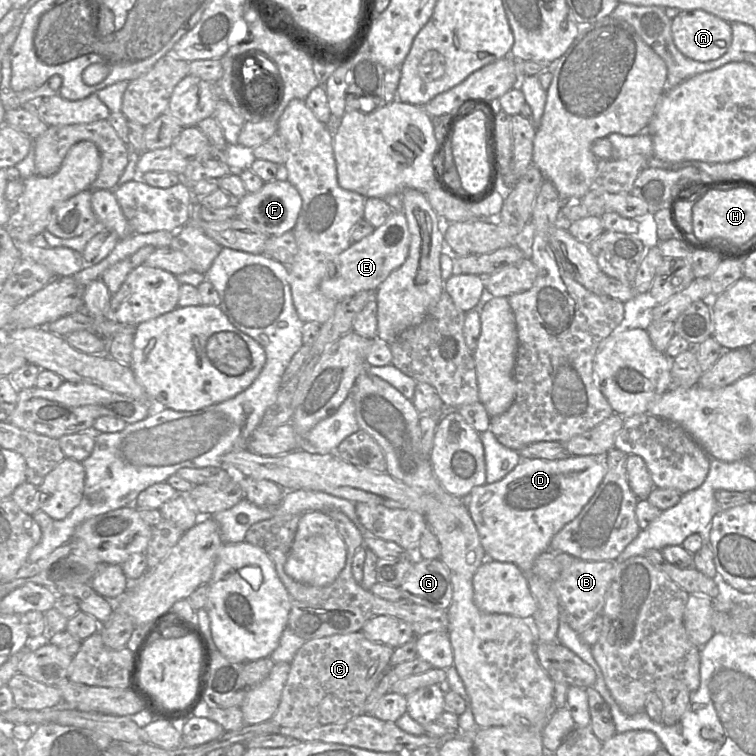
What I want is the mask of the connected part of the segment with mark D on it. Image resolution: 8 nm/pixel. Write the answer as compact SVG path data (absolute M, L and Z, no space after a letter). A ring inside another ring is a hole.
M578 455L558 460L522 459L504 478L475 487L466 497L468 511L485 553L494 561L515 564L528 580L537 603L531 620L537 642L558 642L560 606L553 590L553 581L546 581L533 572L534 561L538 555L550 549L554 535L579 515L605 474L605 463L598 456Z

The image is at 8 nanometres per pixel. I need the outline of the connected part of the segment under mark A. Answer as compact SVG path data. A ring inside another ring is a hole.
M701 9L680 11L672 19L671 34L683 55L700 62L720 58L732 43L730 23Z

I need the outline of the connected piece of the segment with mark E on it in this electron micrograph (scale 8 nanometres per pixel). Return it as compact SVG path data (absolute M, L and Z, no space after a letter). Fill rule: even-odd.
M393 212L384 224L341 252L334 260L336 274L323 279L320 291L328 298L341 301L364 290L374 290L406 260L410 248L410 233L404 212Z

